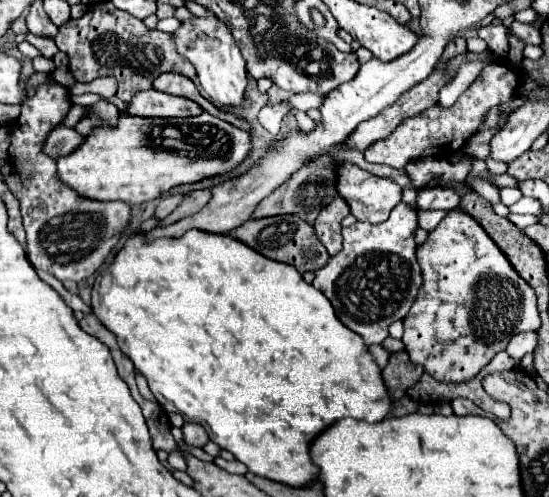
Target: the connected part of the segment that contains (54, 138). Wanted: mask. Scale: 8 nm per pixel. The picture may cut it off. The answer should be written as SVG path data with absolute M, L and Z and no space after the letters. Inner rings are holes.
M58 126L56 130L50 132L46 144L44 144L44 152L52 158L60 158L60 156L68 156L72 154L80 144L84 142L84 138L74 130L74 128L66 128L66 126Z

